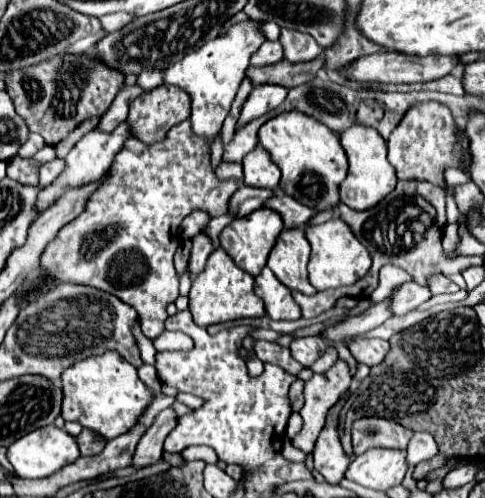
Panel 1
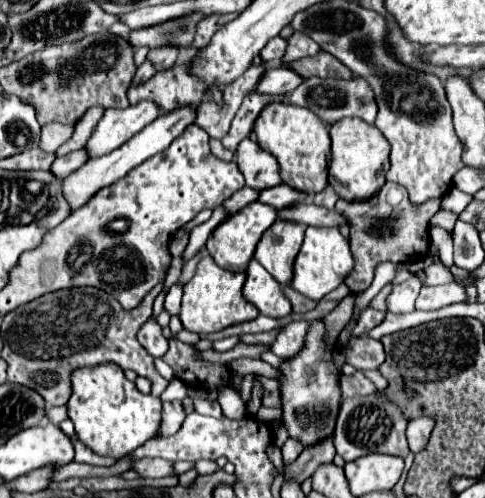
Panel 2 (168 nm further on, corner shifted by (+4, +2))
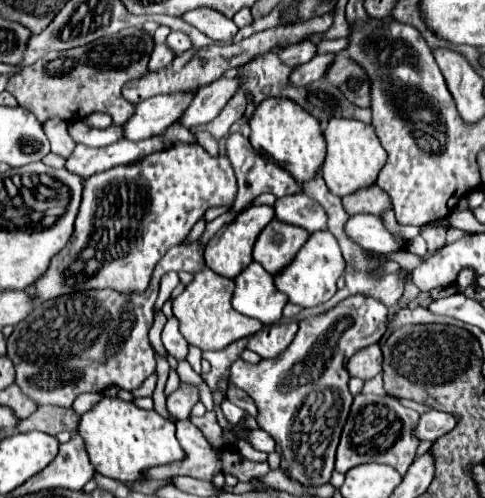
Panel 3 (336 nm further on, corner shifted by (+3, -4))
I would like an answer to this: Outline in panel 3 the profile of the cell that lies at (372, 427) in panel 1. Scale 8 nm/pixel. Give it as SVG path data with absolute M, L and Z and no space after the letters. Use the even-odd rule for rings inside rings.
M358 394L354 396L354 404L346 426L340 436L340 444L336 450L336 472L346 474L350 468L364 462L378 462L396 468L402 476L412 464L418 448L418 438L414 428L418 424L420 414L404 408L398 398L392 396L374 396L374 394Z

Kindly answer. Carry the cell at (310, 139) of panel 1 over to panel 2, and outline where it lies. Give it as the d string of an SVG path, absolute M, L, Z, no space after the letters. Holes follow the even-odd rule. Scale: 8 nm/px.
M273 102L259 114L253 130L257 134L257 144L277 158L281 166L283 184L305 194L319 194L329 186L329 172L327 172L331 158L329 130L307 108Z

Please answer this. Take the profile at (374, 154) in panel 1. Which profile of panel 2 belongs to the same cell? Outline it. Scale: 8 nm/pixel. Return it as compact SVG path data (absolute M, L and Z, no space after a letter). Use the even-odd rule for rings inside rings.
M343 118L329 128L333 140L333 156L329 166L329 184L343 200L363 202L377 196L379 188L385 184L385 174L389 168L389 144L387 138L371 124L359 118Z

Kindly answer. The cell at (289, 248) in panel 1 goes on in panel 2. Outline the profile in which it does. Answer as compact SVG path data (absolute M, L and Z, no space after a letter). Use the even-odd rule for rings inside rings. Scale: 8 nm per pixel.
M277 220L257 244L255 260L283 286L291 282L293 262L301 248L305 228L305 224Z

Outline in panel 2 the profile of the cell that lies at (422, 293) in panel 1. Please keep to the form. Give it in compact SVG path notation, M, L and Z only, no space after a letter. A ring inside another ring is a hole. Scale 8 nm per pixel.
M457 282L445 284L445 286L423 286L415 308L417 310L437 310L453 302L463 302L465 300L465 290Z

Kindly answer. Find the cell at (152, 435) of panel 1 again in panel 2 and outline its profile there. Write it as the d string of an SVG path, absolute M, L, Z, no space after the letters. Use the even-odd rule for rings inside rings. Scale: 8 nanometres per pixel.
M179 400L163 402L163 424L159 428L159 436L169 436L179 430L179 426L185 420L185 412Z

